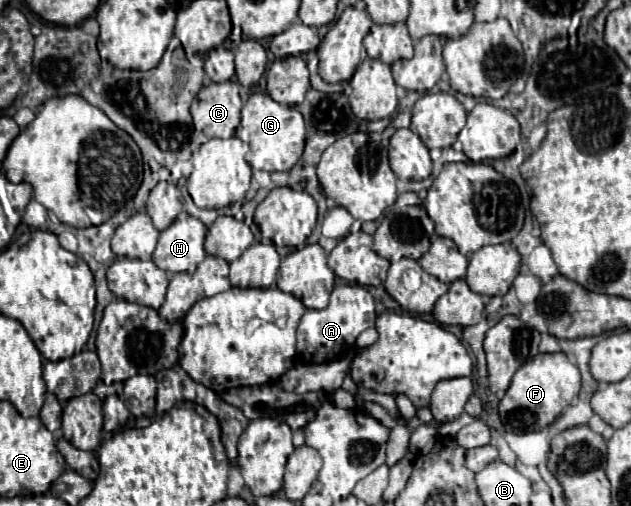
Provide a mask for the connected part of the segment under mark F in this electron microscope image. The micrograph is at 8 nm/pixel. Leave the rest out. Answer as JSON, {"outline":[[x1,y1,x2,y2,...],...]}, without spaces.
{"outline":[[545,353,537,355,517,373,513,375,513,381,505,393,505,397,499,401,499,417,509,433,529,433,529,431,541,431,545,429,567,405,573,403,573,399,579,395,581,389,581,375,577,365,573,365,565,353]]}

